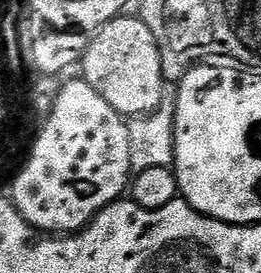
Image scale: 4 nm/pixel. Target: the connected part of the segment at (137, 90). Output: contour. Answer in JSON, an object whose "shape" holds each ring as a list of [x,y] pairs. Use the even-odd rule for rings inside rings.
{"shape":[[[119,16],[101,26],[92,44],[88,44],[82,54],[81,66],[84,81],[92,84],[92,88],[96,88],[96,92],[100,92],[100,96],[104,96],[104,100],[124,116],[153,114],[168,86],[162,77],[162,53],[158,41],[142,17]]]}

